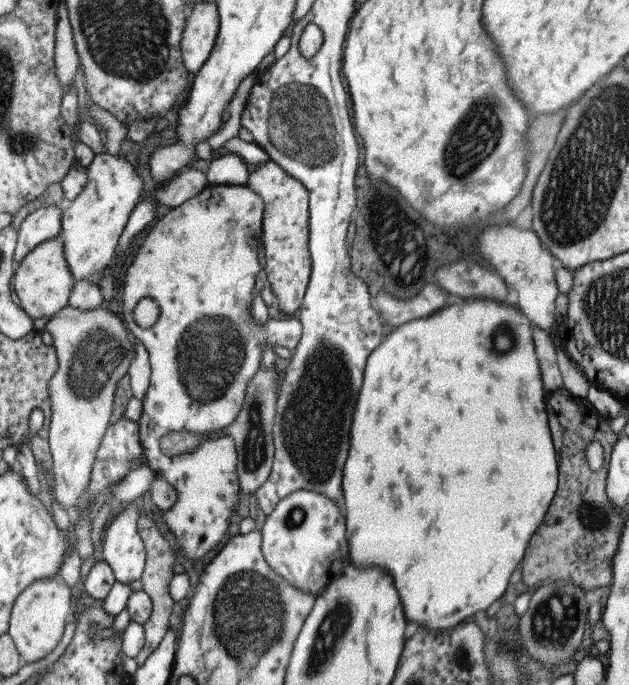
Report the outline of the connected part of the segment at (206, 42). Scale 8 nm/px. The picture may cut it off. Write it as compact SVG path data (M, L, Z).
M203 1L196 3L186 20L180 44L183 64L190 73L197 73L208 61L219 28L217 4Z

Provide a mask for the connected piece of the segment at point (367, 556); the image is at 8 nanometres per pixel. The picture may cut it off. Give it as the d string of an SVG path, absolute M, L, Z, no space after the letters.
M480 297L460 304L448 303L442 310L434 312L434 316L430 314L408 321L384 336L380 346L371 352L364 368L364 384L358 394L352 422L350 454L343 468L341 482L341 506L345 515L349 561L358 566L378 564L382 569L386 568L402 599L406 620L418 622L419 626L428 627L432 631L444 631L462 621L473 620L478 610L486 611L503 596L510 584L512 572L522 562L531 538L541 526L560 488L560 467L556 462L556 450L552 444L546 412L548 393L542 383L540 359L532 339L532 324L524 311L514 304Z

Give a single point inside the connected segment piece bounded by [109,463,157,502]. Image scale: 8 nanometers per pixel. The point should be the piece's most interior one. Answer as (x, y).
(138, 481)

